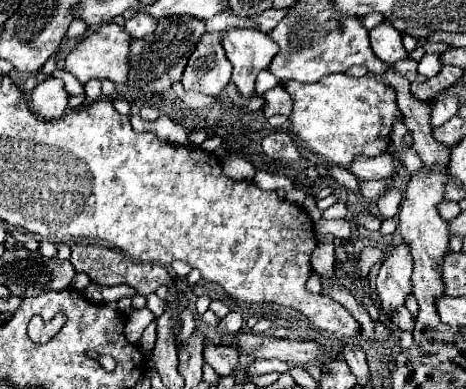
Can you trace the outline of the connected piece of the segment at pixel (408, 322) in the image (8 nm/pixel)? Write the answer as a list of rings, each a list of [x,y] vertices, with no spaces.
[[[402,305],[402,309],[398,309],[398,313],[394,313],[396,315],[396,325],[398,325],[398,329],[402,329],[402,331],[406,331],[406,329],[412,329],[412,325],[414,325],[414,319],[410,317],[410,311]]]

